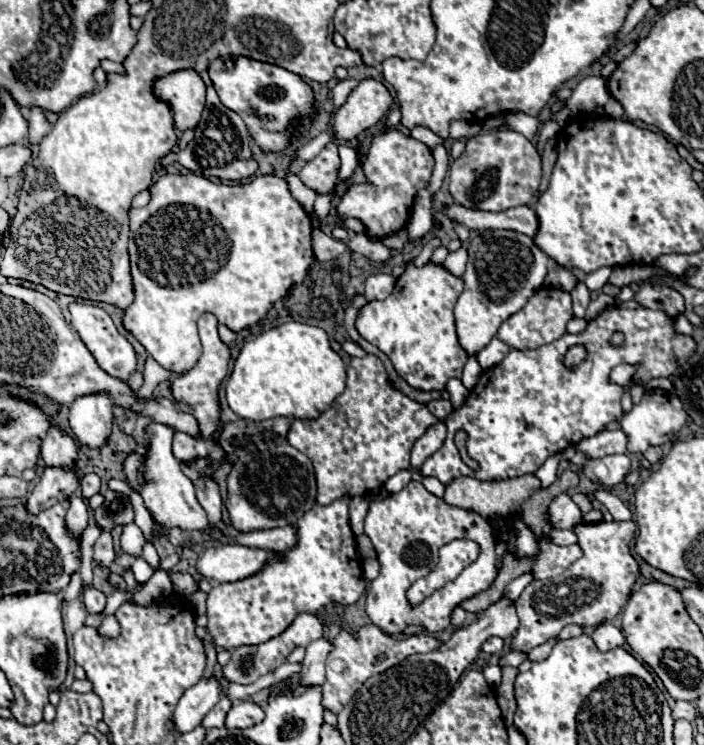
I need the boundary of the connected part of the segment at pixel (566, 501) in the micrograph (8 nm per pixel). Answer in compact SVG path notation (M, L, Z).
M561 493L549 505L549 519L555 529L573 529L581 523L581 511L567 493Z

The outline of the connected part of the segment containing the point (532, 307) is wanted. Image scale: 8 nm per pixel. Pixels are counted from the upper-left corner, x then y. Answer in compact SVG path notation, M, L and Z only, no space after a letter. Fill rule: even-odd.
M543 287L539 289L529 301L527 305L517 311L515 315L511 315L511 319L503 321L503 325L499 327L497 337L507 343L513 349L531 349L531 347L541 347L547 345L559 337L563 337L567 333L567 323L573 317L573 309L571 309L571 295L567 291L559 291L559 289L551 289L551 287Z

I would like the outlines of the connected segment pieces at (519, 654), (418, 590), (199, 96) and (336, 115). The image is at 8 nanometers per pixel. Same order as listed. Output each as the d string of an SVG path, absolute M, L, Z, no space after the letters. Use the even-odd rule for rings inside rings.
M511 651L511 653L507 653L507 655L503 655L503 657L501 657L499 665L501 665L501 667L503 667L503 665L519 667L525 659L527 659L527 653L523 653L523 651Z
M455 539L439 549L439 561L429 575L417 579L409 591L407 601L411 607L417 607L433 591L441 589L445 583L455 579L467 565L471 565L481 553L481 547L471 539Z
M179 69L153 81L153 95L167 103L179 131L197 127L205 105L205 83L195 69Z
M375 79L361 81L347 101L333 111L331 129L333 137L341 141L351 141L359 137L365 129L373 127L393 103L387 87Z

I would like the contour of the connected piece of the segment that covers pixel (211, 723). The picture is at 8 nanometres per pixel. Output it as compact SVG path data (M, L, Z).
M223 695L223 699L205 715L205 719L203 719L203 727L205 729L211 729L211 727L223 727L225 725L225 715L227 715L227 711L231 709L231 699L227 697L227 695Z

